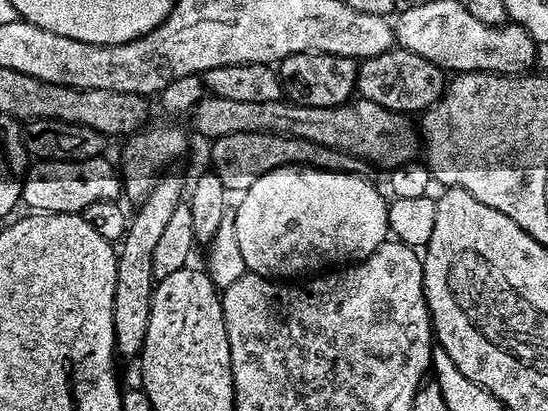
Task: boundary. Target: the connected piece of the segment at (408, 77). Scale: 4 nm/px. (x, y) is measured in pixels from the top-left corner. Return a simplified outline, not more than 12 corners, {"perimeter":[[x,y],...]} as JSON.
{"perimeter":[[392,47],[358,65],[357,92],[391,113],[422,114],[444,69]]}

